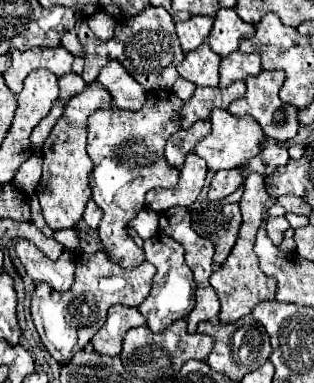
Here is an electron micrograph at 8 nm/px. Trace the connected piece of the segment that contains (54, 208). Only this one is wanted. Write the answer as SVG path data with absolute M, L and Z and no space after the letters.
M86 87L82 93L74 95L64 103L64 113L52 127L44 143L44 173L36 189L36 197L42 207L42 215L50 229L70 229L82 219L86 201L92 197L88 175L92 171L92 159L86 153L88 139L88 117L96 109L106 109L112 105L112 95L104 87Z

